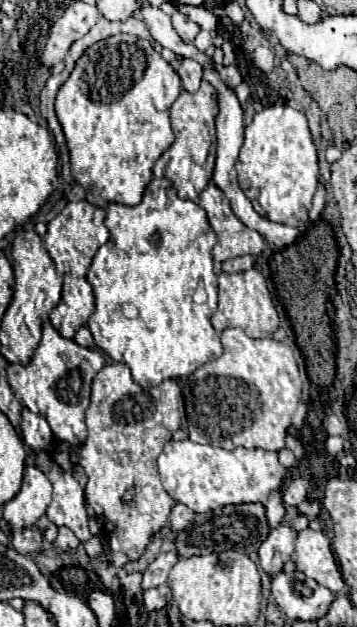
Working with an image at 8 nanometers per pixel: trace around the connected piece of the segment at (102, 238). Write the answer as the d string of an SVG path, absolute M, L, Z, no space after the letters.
M86 200L82 202L70 202L66 208L48 224L48 232L44 234L44 248L48 250L52 262L56 268L64 274L64 284L62 284L62 300L58 306L50 312L50 322L52 326L64 336L64 338L74 338L78 328L86 324L90 314L94 312L94 294L92 286L88 284L87 272L90 262L96 254L96 250L108 242L110 232L104 226L106 212Z

